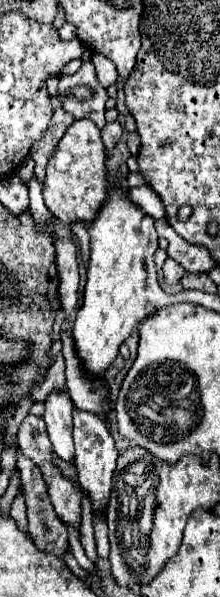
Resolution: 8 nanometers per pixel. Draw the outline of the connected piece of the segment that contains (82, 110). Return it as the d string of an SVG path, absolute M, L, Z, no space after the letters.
M83 62L73 76L59 78L57 100L69 114L73 114L75 120L89 118L97 124L97 128L103 128L107 98L107 90L99 84L91 62Z

